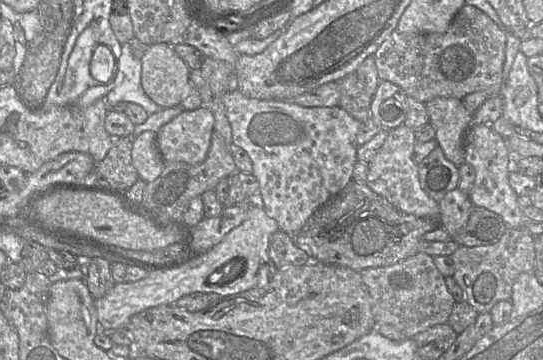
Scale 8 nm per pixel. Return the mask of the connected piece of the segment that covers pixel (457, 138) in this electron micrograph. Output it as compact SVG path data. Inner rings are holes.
M436 97L425 103L429 114L429 123L436 131L435 140L444 152L445 157L459 166L465 162L464 137L473 124L473 113L466 109L460 99Z

